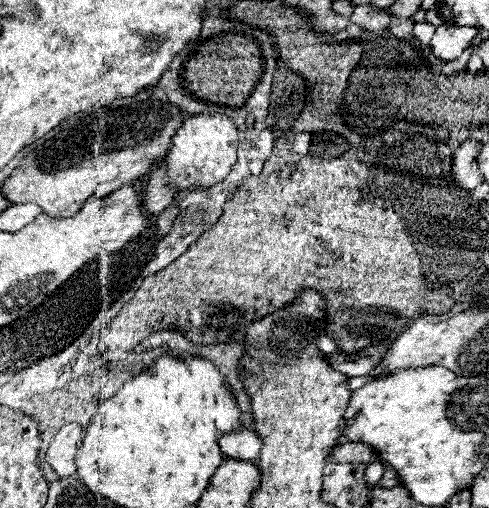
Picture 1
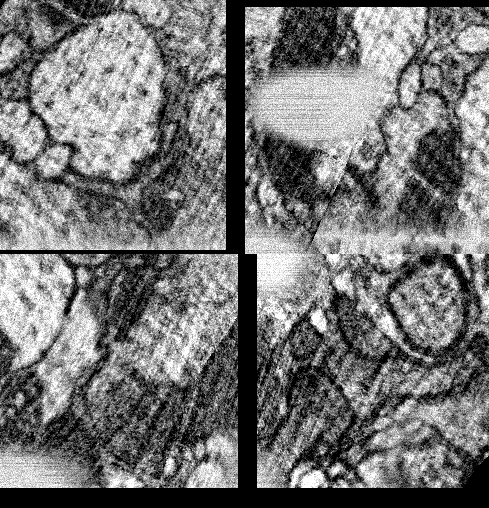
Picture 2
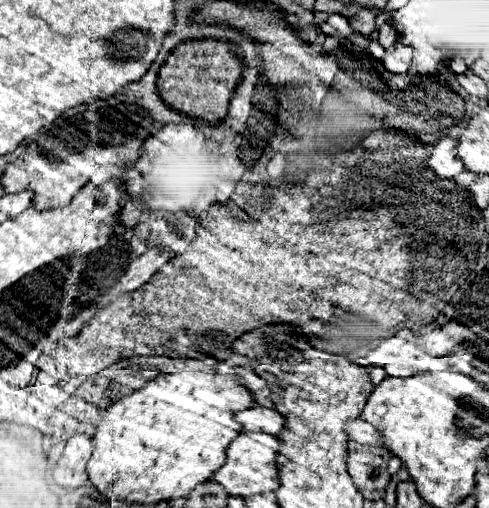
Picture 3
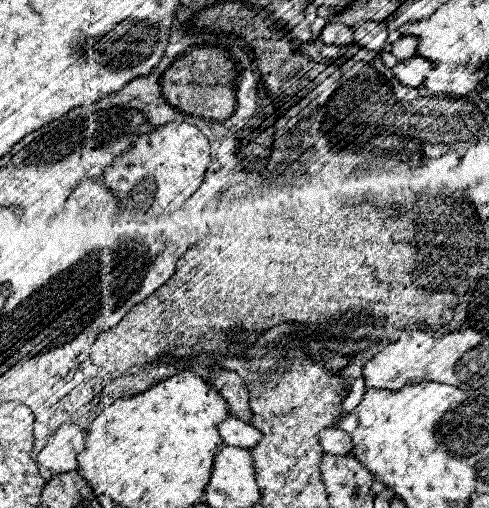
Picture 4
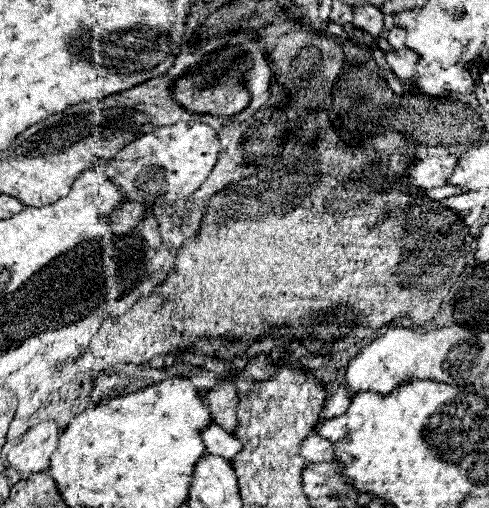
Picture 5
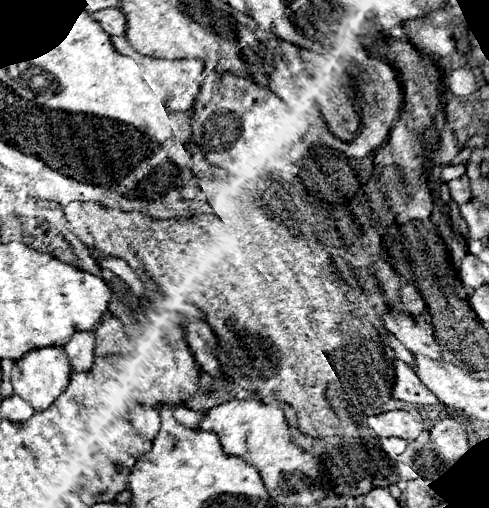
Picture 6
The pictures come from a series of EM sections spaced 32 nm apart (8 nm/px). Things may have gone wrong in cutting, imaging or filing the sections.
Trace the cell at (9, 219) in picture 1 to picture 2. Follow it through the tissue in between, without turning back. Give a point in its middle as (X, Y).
(410, 84)

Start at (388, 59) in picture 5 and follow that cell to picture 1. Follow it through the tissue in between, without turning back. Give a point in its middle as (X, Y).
(448, 43)

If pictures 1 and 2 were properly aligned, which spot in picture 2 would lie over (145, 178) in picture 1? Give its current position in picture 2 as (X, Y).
(367, 188)

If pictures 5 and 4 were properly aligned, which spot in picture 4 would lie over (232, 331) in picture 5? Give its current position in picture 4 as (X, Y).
(238, 328)

